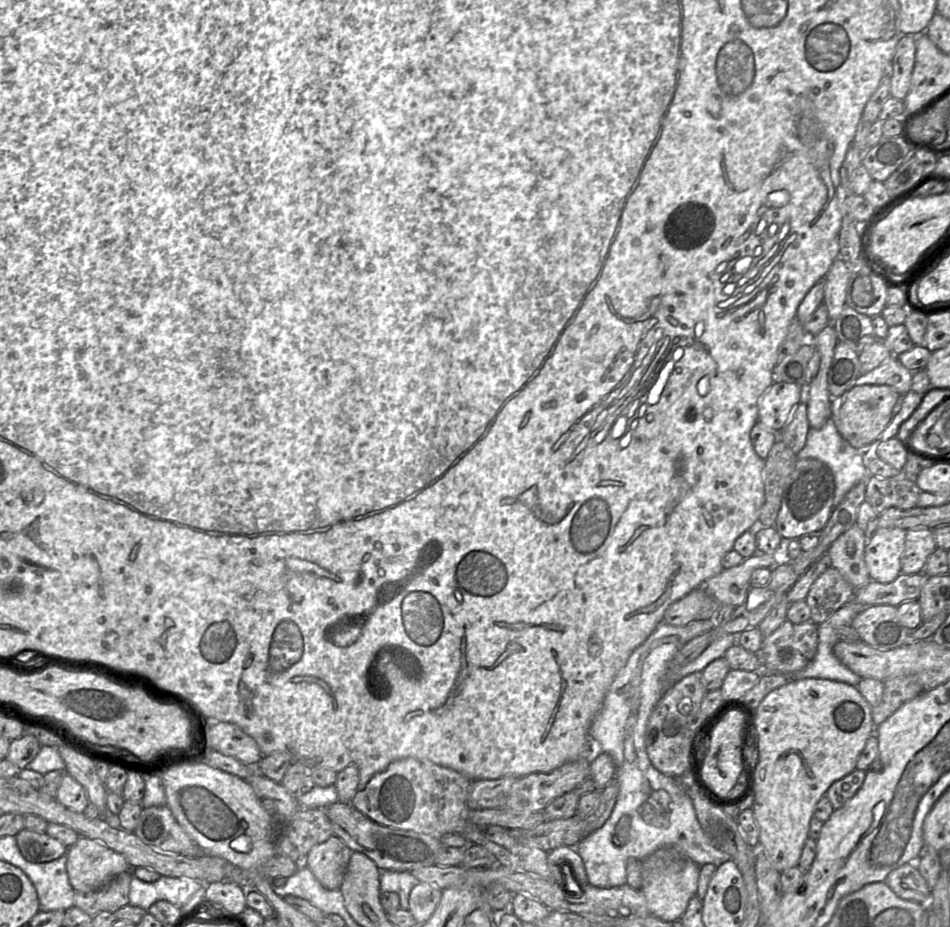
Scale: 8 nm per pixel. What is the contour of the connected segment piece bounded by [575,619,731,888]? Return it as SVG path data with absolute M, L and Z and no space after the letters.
M713 619L693 620L684 626L661 622L619 670L591 723L586 759L591 759L596 752L609 754L616 766L614 780L619 786L615 806L605 824L582 838L575 847L592 886L611 888L625 885L628 859L643 860L657 849L681 851L698 866L710 863L718 867L731 859L730 855L710 844L682 782L654 768L645 744L647 722L662 697L662 681L669 661L684 644L713 628Z

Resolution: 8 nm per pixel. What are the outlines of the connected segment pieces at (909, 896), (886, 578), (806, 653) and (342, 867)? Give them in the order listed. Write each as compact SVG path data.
M916 863L903 864L891 871L884 883L901 899L927 904L930 889L919 873Z
M879 528L867 540L864 561L871 581L889 583L901 573L906 530Z
M785 620L770 636L763 638L759 656L762 665L770 672L793 674L807 666L818 649L818 625L807 621L794 624Z
M337 836L314 845L301 864L306 865L328 890L340 889L352 850Z

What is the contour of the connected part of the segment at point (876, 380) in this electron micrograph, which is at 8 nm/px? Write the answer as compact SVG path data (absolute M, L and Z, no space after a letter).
M891 355L873 370L861 374L854 385L887 385L904 395L911 390L912 376L913 373L905 368L895 355Z

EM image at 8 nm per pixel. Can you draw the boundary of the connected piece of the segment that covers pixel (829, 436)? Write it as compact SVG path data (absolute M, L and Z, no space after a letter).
M828 419L820 429L809 428L806 444L797 454L799 459L818 459L825 463L832 471L835 483L833 508L843 500L845 495L856 484L860 481L867 481L869 476L871 476L866 468L867 457L864 456L863 452L853 448L841 437L832 419Z

